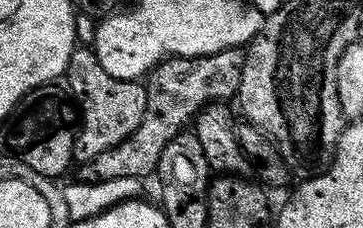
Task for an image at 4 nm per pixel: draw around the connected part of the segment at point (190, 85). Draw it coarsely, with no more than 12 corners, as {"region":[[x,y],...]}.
{"region":[[242,47],[160,60],[141,126],[78,165],[146,178],[206,104],[238,97]]}

